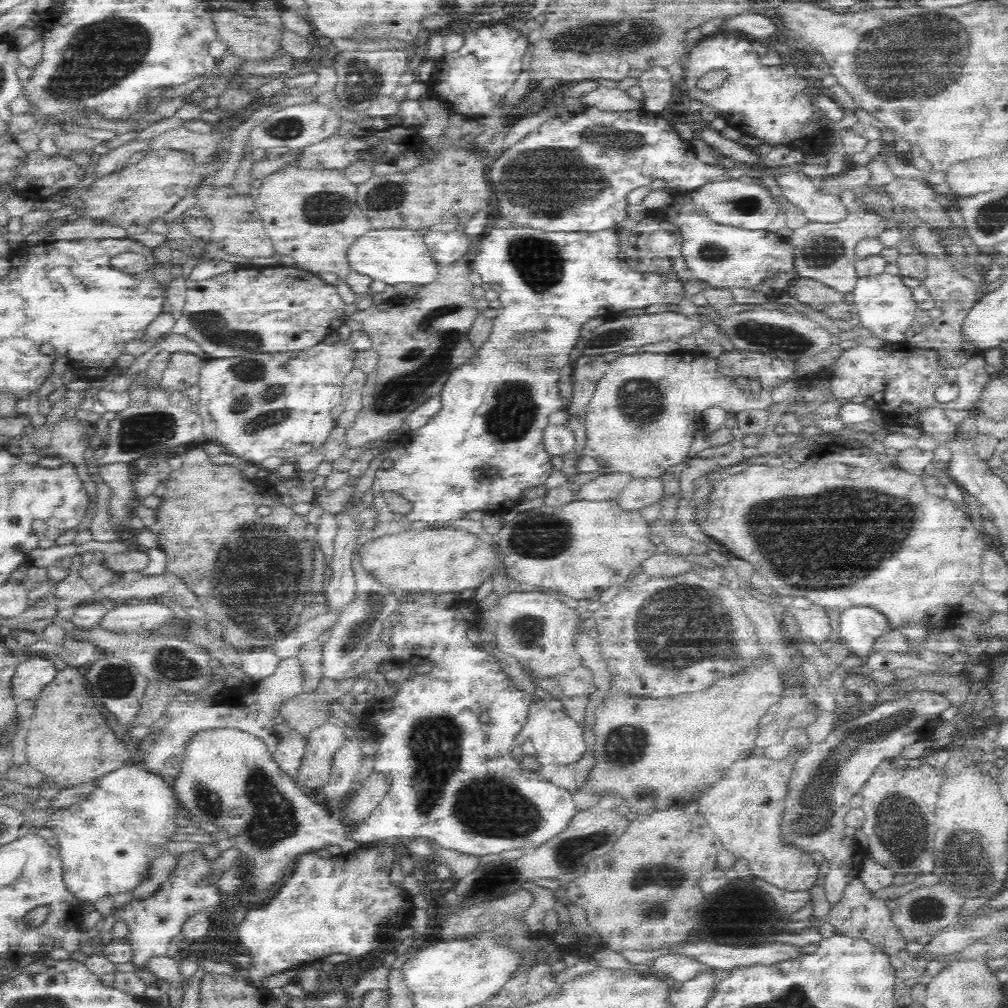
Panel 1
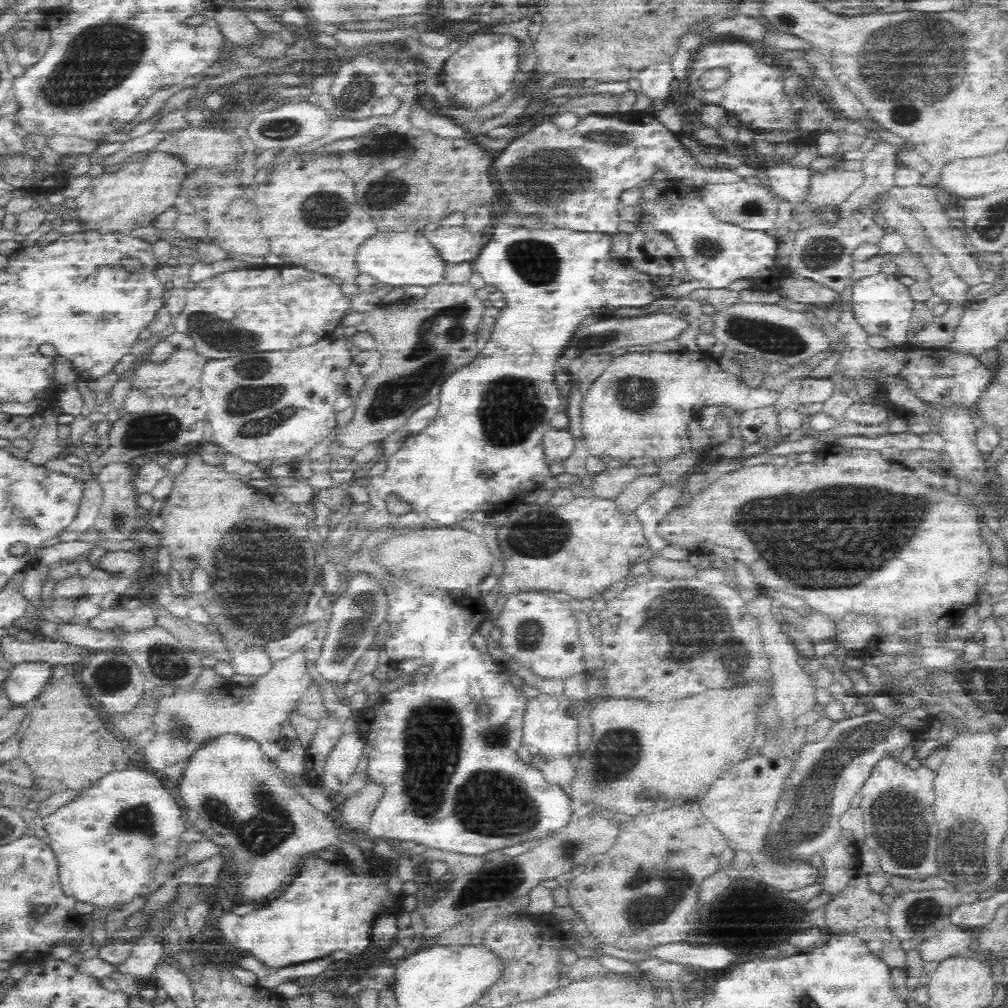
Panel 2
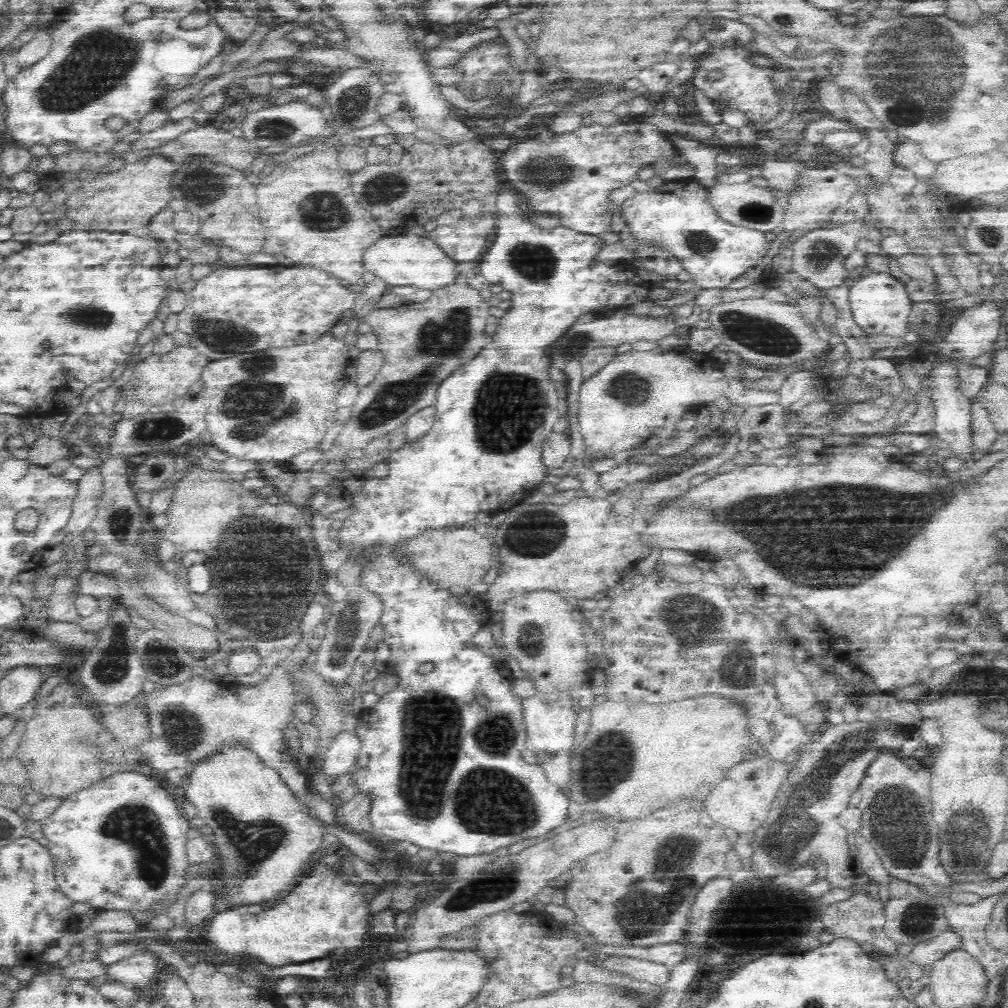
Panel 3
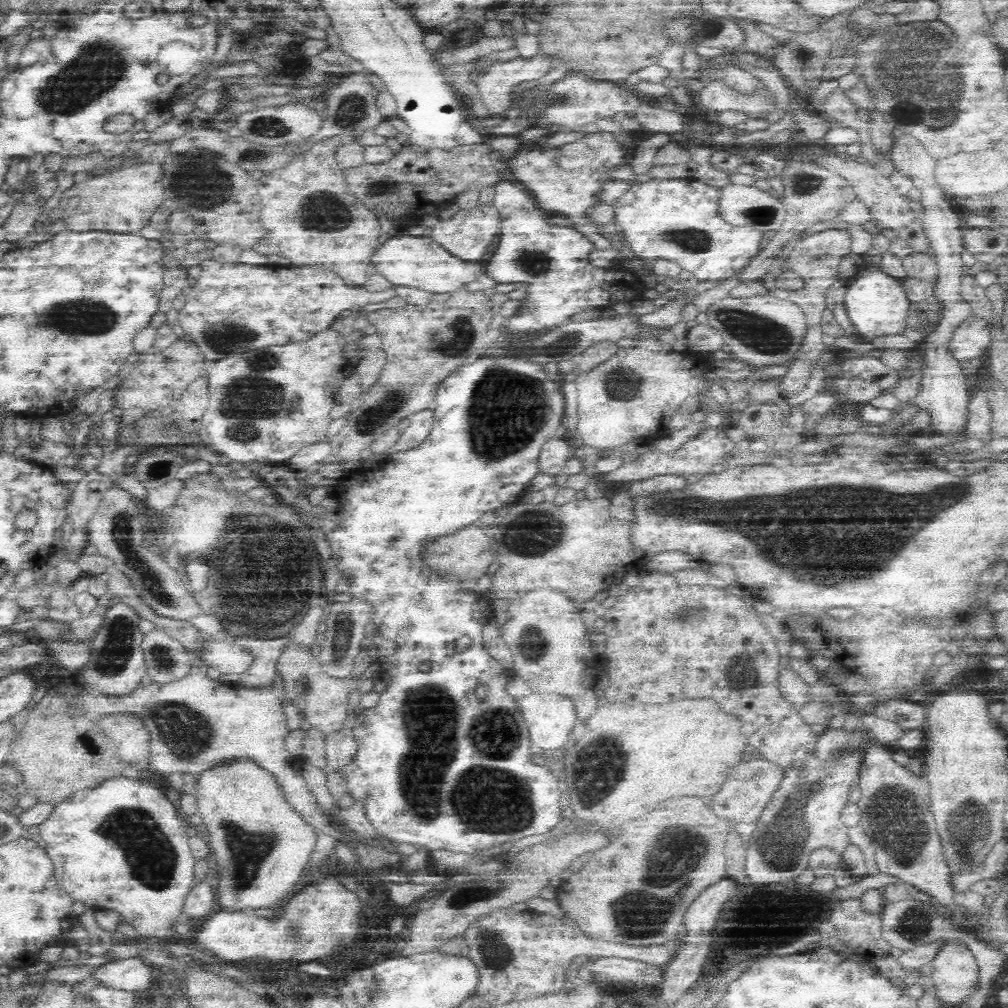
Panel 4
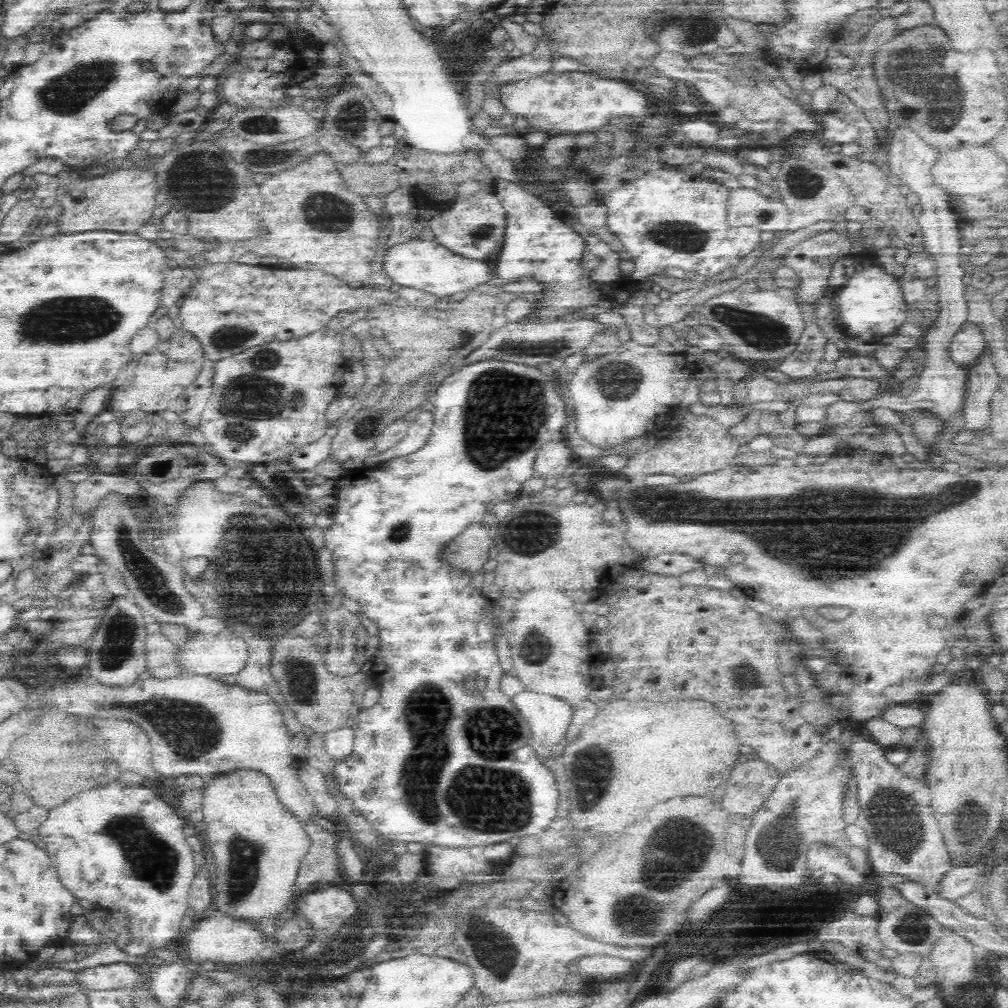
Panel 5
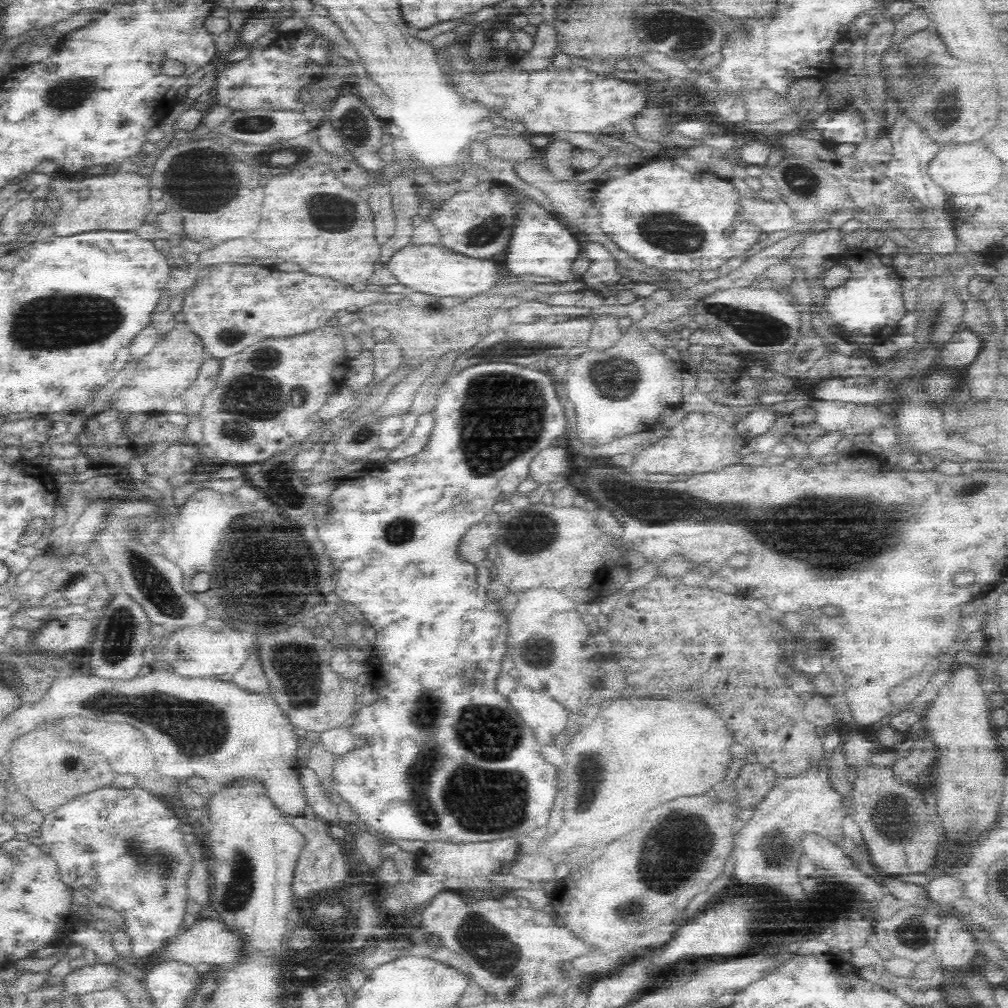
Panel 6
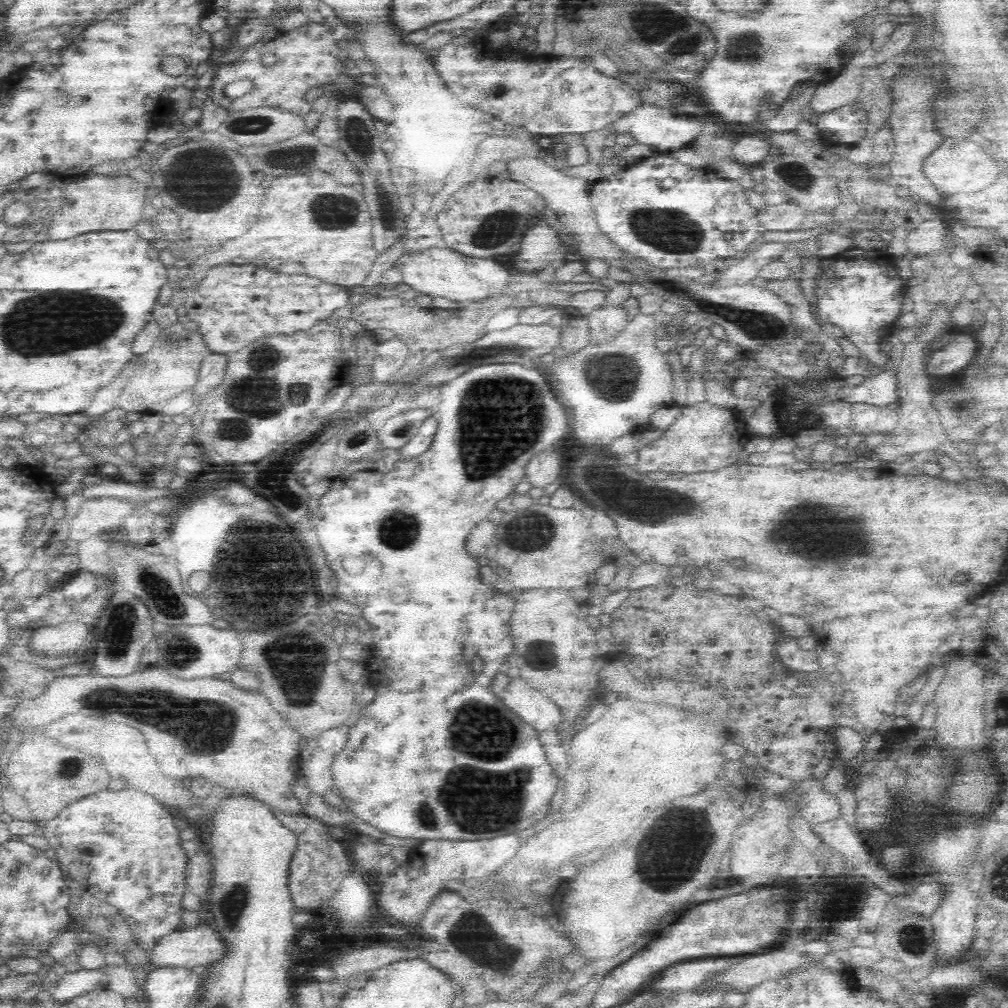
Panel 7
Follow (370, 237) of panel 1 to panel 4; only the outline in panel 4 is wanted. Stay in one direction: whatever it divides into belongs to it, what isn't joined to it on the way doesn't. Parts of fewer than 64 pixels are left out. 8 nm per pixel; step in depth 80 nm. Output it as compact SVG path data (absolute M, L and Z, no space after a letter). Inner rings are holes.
M428 233L423 236L394 236L388 239L374 254L372 266L395 286L406 286L430 292L434 295L456 293L459 289L466 288L467 284L480 278L485 272L480 262L468 262L450 254L439 243L433 242Z

